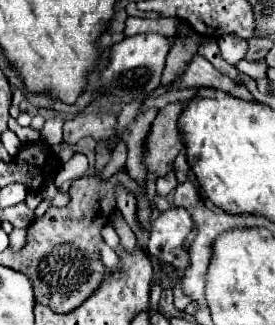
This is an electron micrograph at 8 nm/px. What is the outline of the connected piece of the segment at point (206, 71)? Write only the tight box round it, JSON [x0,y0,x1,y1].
[173,54,253,100]

